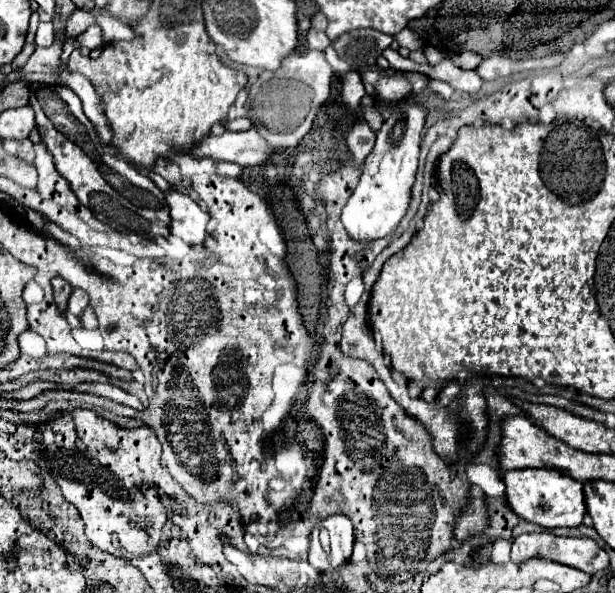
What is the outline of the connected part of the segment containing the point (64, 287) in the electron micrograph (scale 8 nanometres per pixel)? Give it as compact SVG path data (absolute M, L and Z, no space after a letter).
M56 276L56 278L52 280L52 288L54 288L54 300L56 300L58 308L60 308L60 310L66 310L68 298L70 298L70 292L72 292L72 286L70 286L64 278Z

